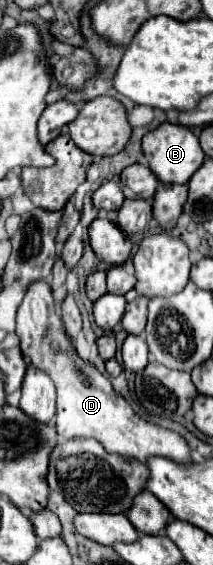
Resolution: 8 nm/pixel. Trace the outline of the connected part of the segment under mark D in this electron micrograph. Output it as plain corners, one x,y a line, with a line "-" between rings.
32,282
28,286
28,292
16,316
16,334
20,338
24,358
30,360
30,364
34,364
36,368
48,372
56,384
56,430
60,436
94,438
110,454
120,454
142,464
146,464
150,456
164,456
176,464
194,462
192,450
180,434
138,418
130,404
114,392
110,380
76,354
72,342
68,342
68,334
64,332
62,318
56,312
48,282

